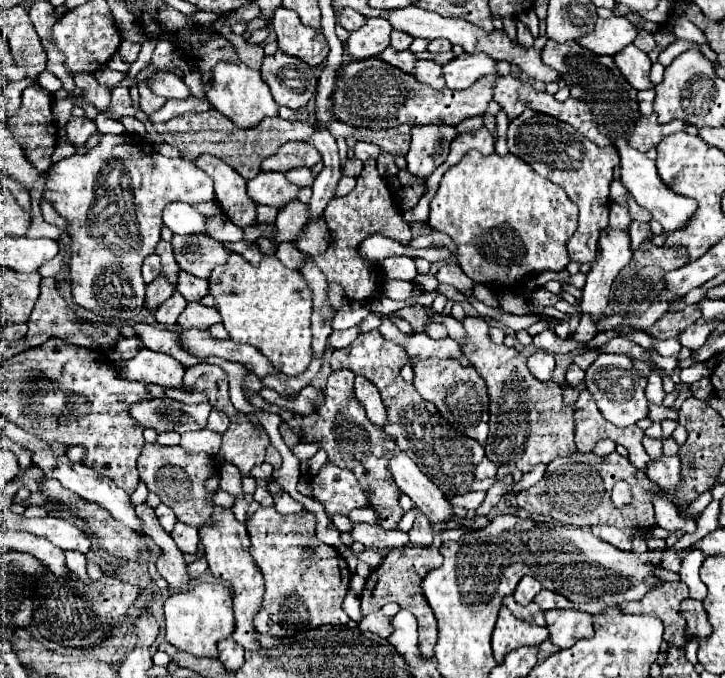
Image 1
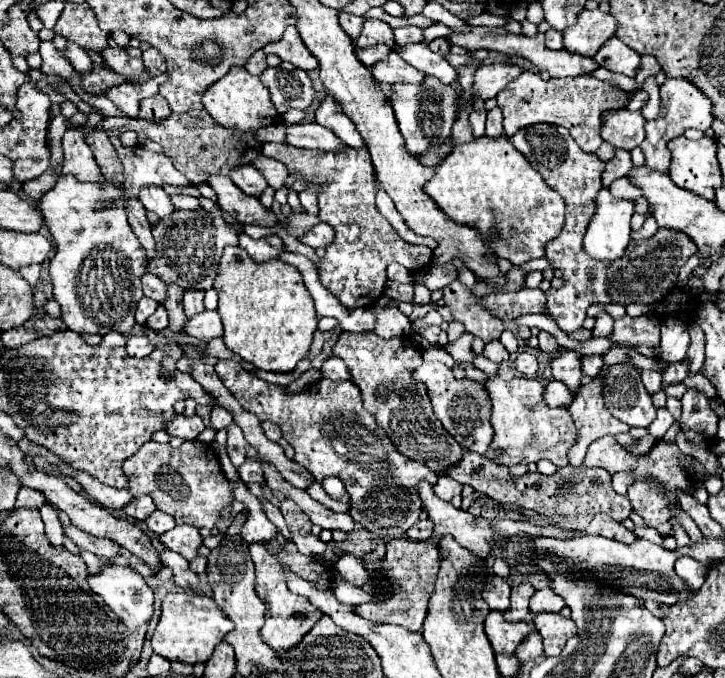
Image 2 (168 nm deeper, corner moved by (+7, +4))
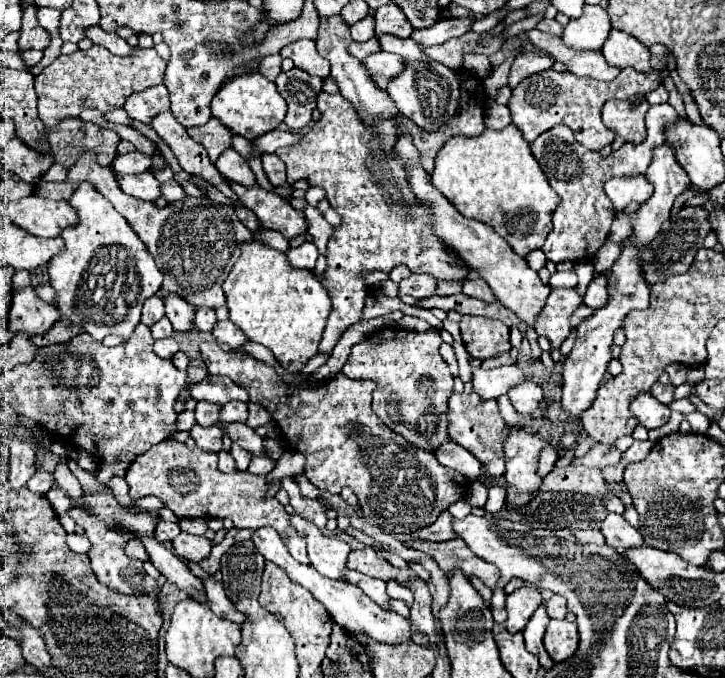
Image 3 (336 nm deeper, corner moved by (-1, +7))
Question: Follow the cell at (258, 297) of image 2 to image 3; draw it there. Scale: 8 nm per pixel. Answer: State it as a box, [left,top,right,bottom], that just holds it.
[224,240,332,372]

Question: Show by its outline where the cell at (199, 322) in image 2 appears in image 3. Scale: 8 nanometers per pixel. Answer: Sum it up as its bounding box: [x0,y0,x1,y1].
[212,320,248,348]

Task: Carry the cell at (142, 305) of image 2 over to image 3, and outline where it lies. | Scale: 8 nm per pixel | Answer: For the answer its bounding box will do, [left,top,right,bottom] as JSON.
[140,296,164,326]

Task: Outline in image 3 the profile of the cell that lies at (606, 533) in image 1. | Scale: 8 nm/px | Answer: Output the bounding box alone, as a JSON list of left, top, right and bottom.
[602,514,644,552]

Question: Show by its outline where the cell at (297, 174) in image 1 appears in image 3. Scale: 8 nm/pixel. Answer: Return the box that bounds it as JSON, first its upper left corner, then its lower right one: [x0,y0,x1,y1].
[262,154,286,186]

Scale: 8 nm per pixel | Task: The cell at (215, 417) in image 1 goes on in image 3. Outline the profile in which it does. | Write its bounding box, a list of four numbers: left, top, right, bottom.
[220,402,248,422]

